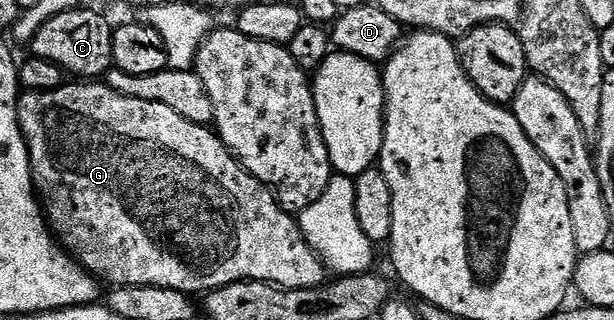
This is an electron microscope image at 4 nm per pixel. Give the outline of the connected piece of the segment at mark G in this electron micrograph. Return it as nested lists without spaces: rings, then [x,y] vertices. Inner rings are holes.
[[[67,82],[52,92],[24,91],[20,95],[18,109],[19,125],[27,139],[31,159],[31,177],[47,223],[64,249],[104,285],[121,288],[165,286],[169,290],[181,290],[188,294],[206,294],[214,288],[229,286],[242,280],[256,280],[274,284],[277,288],[301,290],[319,288],[328,279],[327,269],[323,267],[319,255],[307,245],[307,239],[303,236],[296,217],[279,207],[274,192],[239,165],[238,160],[210,127],[189,122],[189,118],[181,118],[181,114],[169,110],[169,106],[161,106],[161,102],[145,102],[141,98],[117,94],[103,82]]]

